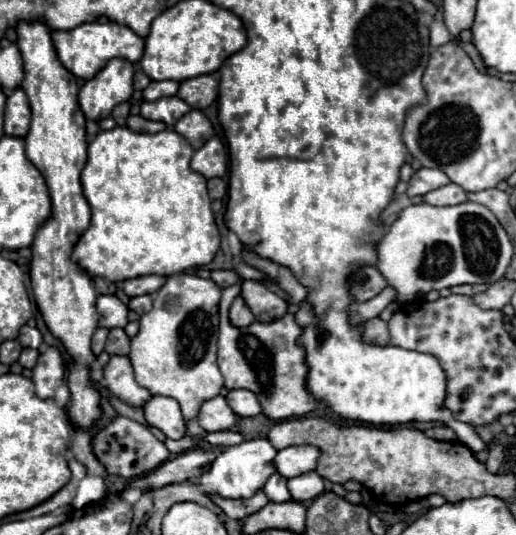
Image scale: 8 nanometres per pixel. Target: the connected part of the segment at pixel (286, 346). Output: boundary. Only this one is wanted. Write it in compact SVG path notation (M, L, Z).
M231 285L223 289L219 303L219 361L221 373L227 389L249 389L257 395L263 413L269 419L283 421L289 417L299 417L305 413L323 407L323 401L317 401L307 389L309 367L305 363L305 349L299 343L301 325L295 321L295 315L287 313L283 319L271 323L251 323L249 327L235 327L229 321L229 307L233 299L241 293L241 285Z

